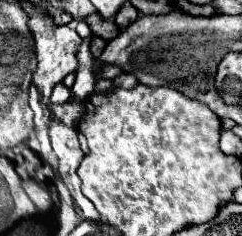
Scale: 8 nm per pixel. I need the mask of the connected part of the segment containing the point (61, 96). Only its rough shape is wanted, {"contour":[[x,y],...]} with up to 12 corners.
{"contour":[[60,82],[54,86],[50,104],[68,102],[72,92]]}

